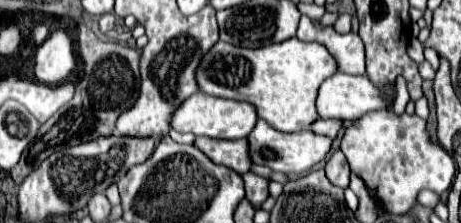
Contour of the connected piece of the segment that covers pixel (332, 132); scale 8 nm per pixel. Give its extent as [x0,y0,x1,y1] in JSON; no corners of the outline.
[312,119,342,137]

